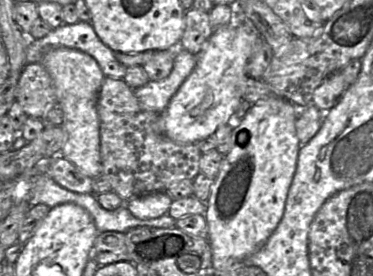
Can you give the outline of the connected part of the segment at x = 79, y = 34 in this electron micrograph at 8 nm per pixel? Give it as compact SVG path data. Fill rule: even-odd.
M89 22L62 24L45 37L30 42L25 49L27 63L40 62L49 49L56 47L73 48L91 55L107 77L122 79L126 74L127 67L115 58L115 51L100 40Z

